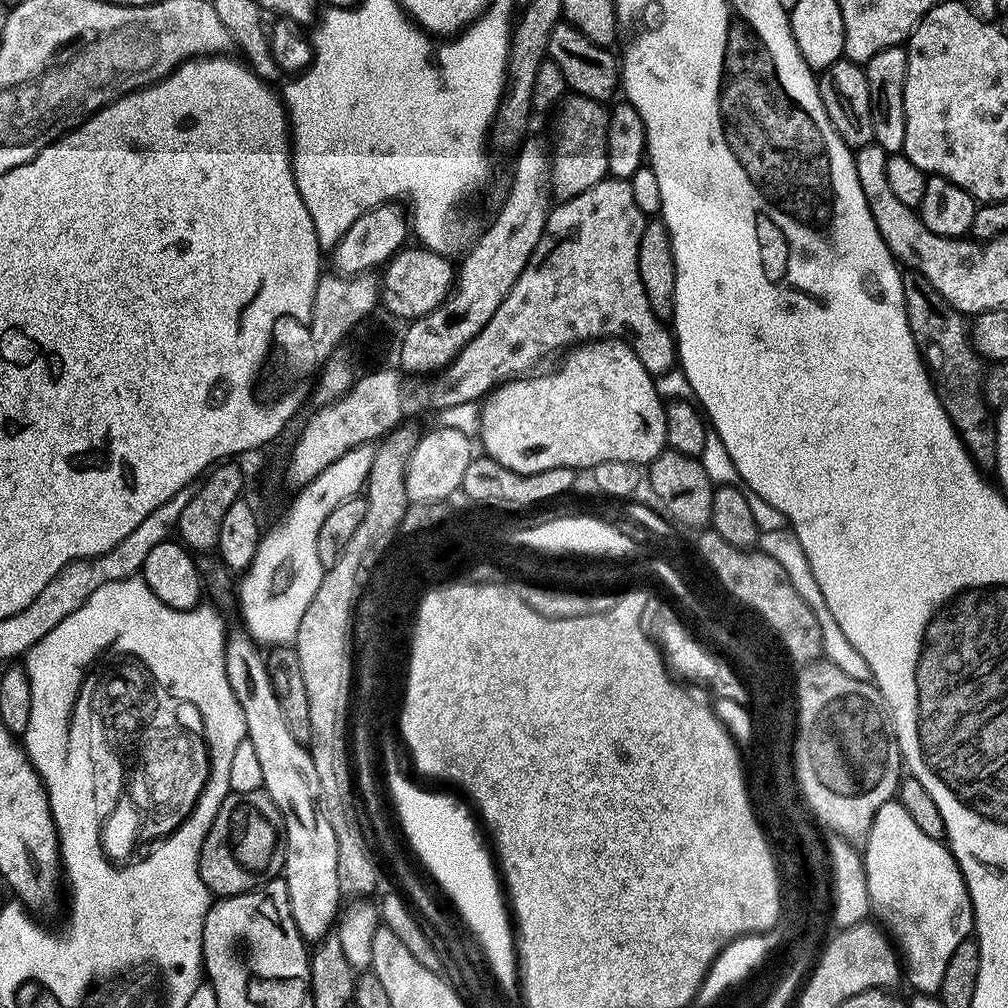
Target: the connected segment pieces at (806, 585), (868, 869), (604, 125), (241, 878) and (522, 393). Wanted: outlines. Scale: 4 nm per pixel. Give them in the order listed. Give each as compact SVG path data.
M764 530L760 533L758 548L770 558L774 558L778 562L778 566L782 566L782 570L786 570L786 578L790 578L790 586L794 586L794 590L798 590L802 602L806 602L806 606L810 606L810 610L816 615L822 634L822 652L827 663L838 666L838 670L850 674L850 678L868 680L870 673L866 666L866 658L862 658L862 654L858 654L858 650L854 650L850 638L846 638L846 634L842 634L842 626L838 626L838 622L834 622L834 614L830 614L830 610L822 598L822 590L818 590L818 582L814 579L814 570L810 570L810 562L806 562L806 554L802 550L798 538L791 530L784 530L784 532Z
M898 802L883 804L874 818L868 838L862 848L864 873L868 883L868 902L875 919L886 929L887 935L894 941L902 957L902 972L906 984L917 993L939 993L942 986L942 974L950 962L950 954L958 950L964 940L974 932L972 903L968 897L968 887L956 859L948 850L947 843L930 838L918 830L914 818Z
M575 94L569 95L559 108L556 145L550 148L550 192L557 201L562 201L590 190L590 186L608 176L609 109L599 100Z
M229 791L200 847L200 877L209 893L216 898L237 896L279 877L284 859L283 826L278 806L267 792Z
M619 338L615 340L594 340L575 345L564 358L565 360L553 372L541 371L539 374L528 374L523 378L513 378L499 385L483 401L478 412L478 440L480 436L481 442L484 443L483 455L490 457L491 460L498 462L502 466L506 466L506 470L514 470L518 474L538 474L555 468L571 468L573 470L584 468L584 470L591 470L598 462L610 462L611 460L647 466L652 463L652 460L659 452L665 451L668 443L666 418L664 417L666 404L665 401L660 401L660 396L656 393L657 381L652 373L646 370L646 366L642 366L642 362L634 354L631 346L625 344Z

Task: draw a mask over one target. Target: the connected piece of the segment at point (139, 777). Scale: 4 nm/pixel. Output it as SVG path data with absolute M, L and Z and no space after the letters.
M184 726L169 727L168 736L142 745L136 756L136 769L130 772L134 782L130 800L140 811L139 819L143 823L145 837L163 838L169 832L176 831L177 826L192 812L208 780L208 749L204 737L199 731L188 730Z

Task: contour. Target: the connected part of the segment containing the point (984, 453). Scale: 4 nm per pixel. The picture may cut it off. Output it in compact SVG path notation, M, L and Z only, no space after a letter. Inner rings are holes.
M905 271L903 278L910 334L920 352L921 360L924 361L924 367L928 370L938 402L942 402L942 410L946 410L960 441L966 446L977 468L995 469L996 429L993 417L988 417L989 405L984 402L986 364L972 344L969 321L965 313L950 307L942 294L938 294L938 290L934 290L934 286L930 286L928 279L919 272Z

